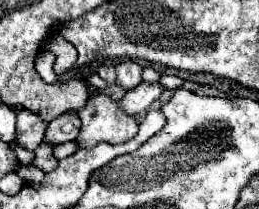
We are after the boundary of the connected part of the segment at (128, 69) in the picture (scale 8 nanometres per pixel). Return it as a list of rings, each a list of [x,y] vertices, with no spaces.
[[[123,61],[123,65],[117,65],[117,85],[125,91],[135,89],[135,85],[141,83],[141,65],[135,61]]]

